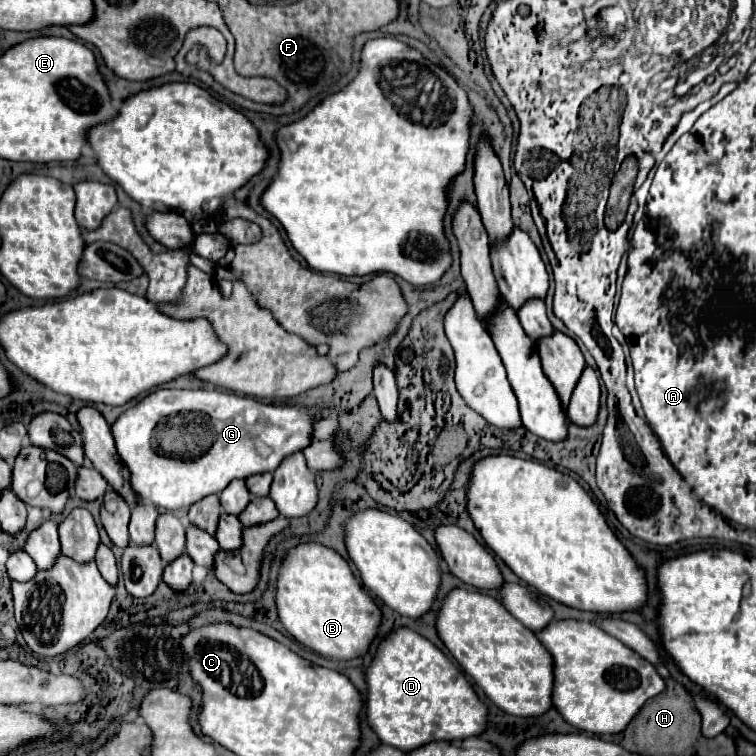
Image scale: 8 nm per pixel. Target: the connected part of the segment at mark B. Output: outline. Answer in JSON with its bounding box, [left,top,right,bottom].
[277,543,383,661]

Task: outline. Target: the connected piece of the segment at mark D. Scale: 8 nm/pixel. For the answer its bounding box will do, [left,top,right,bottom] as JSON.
[367,629,487,753]

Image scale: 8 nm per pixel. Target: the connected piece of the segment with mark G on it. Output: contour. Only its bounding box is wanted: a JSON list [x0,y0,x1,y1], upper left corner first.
[111,389,321,511]

